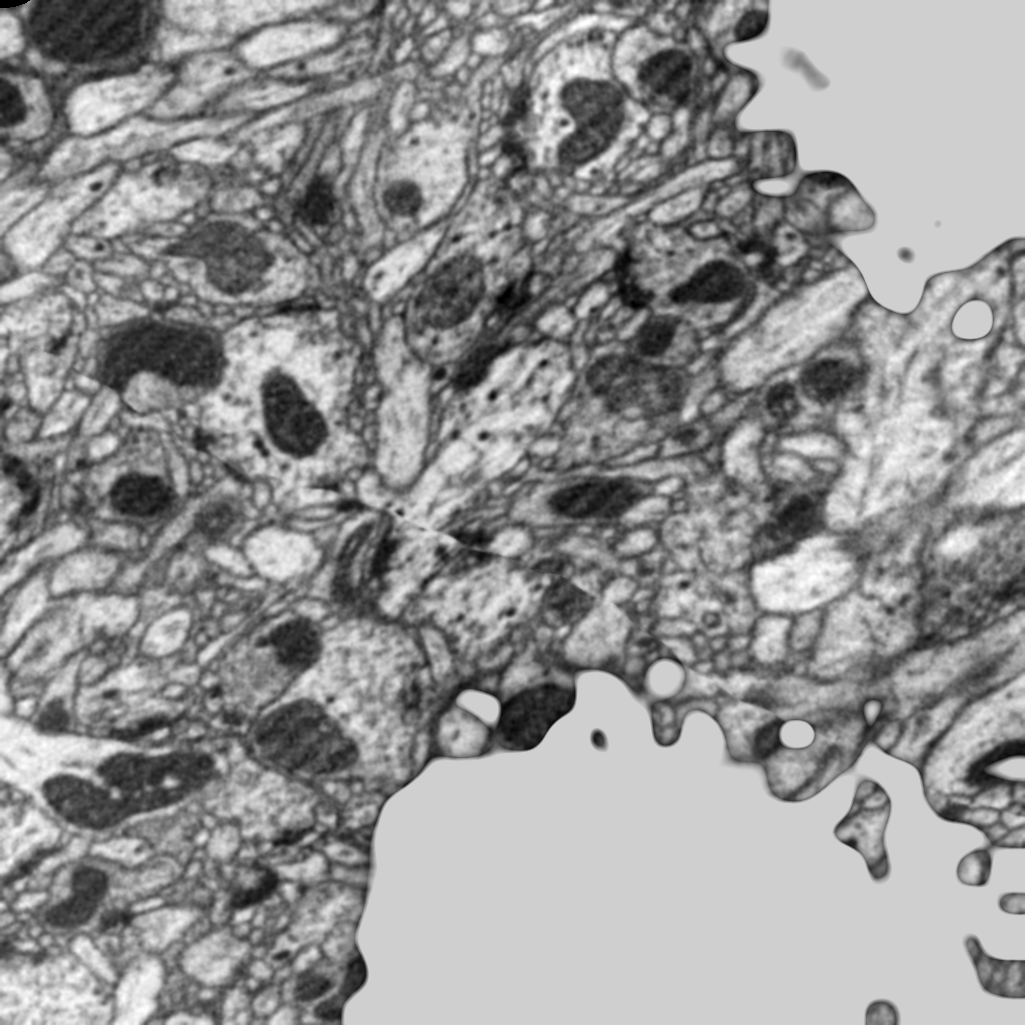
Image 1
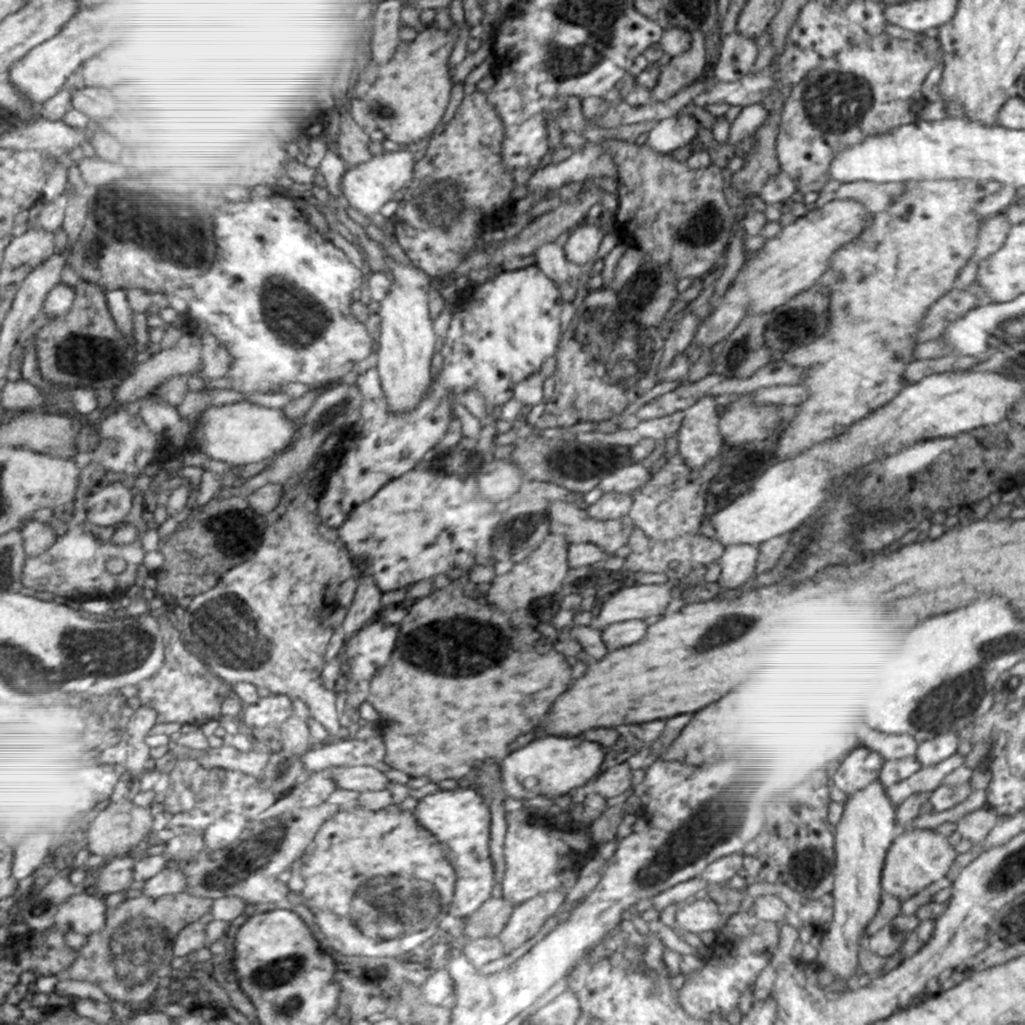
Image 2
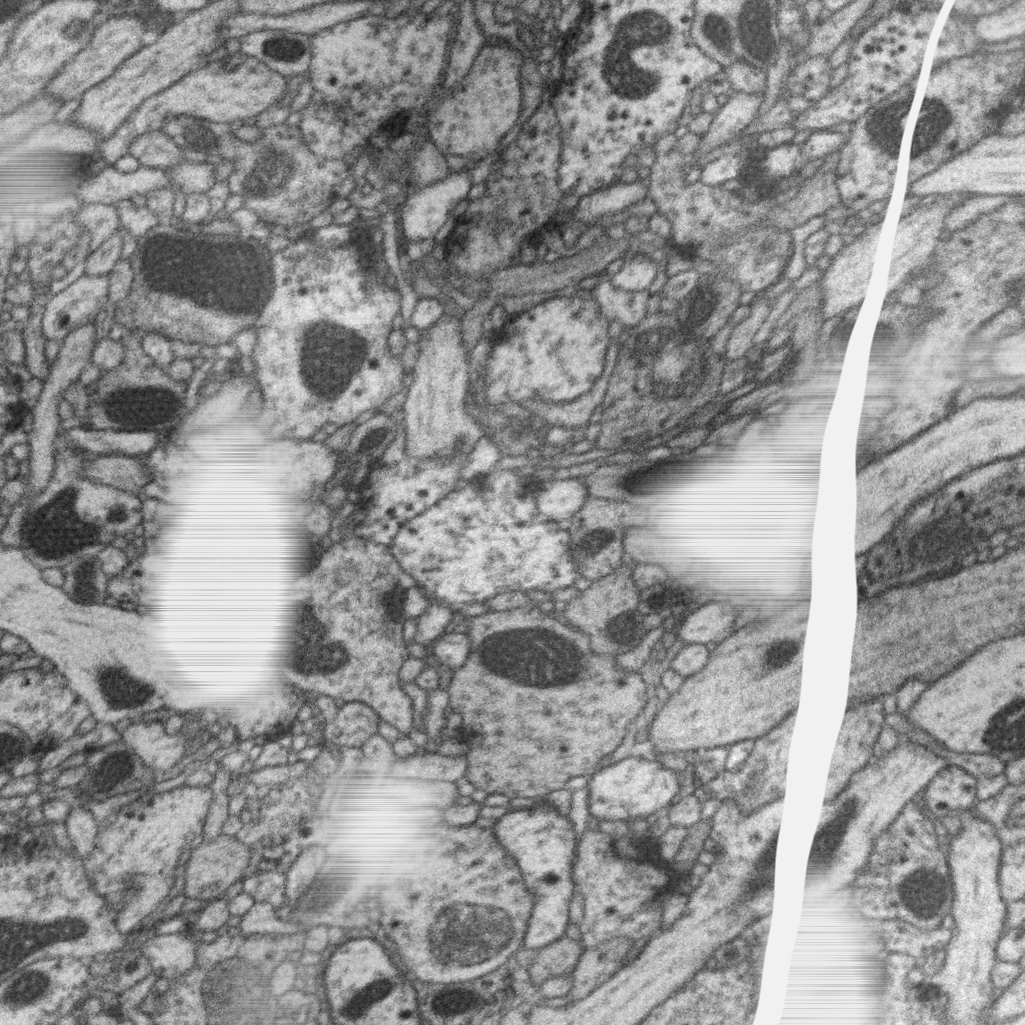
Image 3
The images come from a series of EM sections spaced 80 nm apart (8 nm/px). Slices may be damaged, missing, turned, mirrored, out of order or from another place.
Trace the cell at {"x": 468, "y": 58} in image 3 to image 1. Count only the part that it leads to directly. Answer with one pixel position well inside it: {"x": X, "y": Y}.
{"x": 405, "y": 97}

